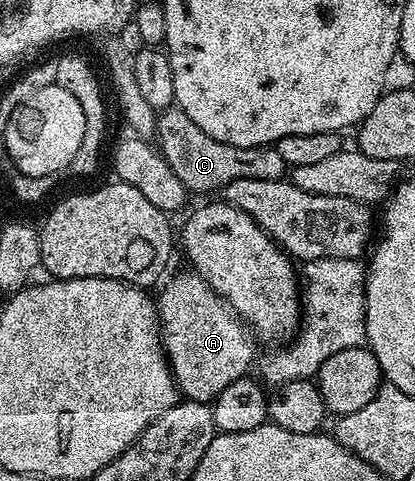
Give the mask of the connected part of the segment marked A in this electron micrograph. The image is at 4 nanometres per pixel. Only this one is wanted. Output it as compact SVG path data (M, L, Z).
M187 273L187 275L176 276L159 295L156 295L156 306L166 362L170 364L175 386L186 399L197 403L213 404L217 395L224 393L224 389L228 389L232 381L243 378L249 372L246 370L249 369L250 362L254 359L255 343L251 332L230 310L229 305L199 275Z

